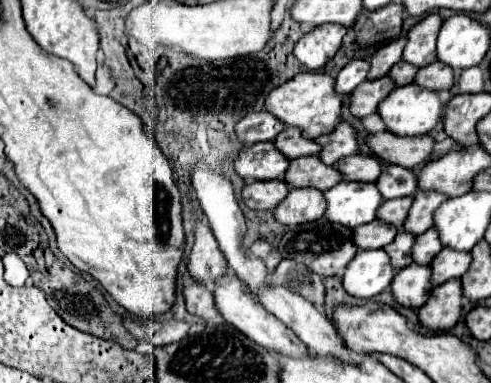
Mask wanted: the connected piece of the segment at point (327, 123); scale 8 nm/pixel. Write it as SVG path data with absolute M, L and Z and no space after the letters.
M301 72L291 82L277 86L267 96L265 110L271 112L285 126L295 126L305 138L317 138L335 128L341 116L341 98L333 90L335 78L325 72Z

